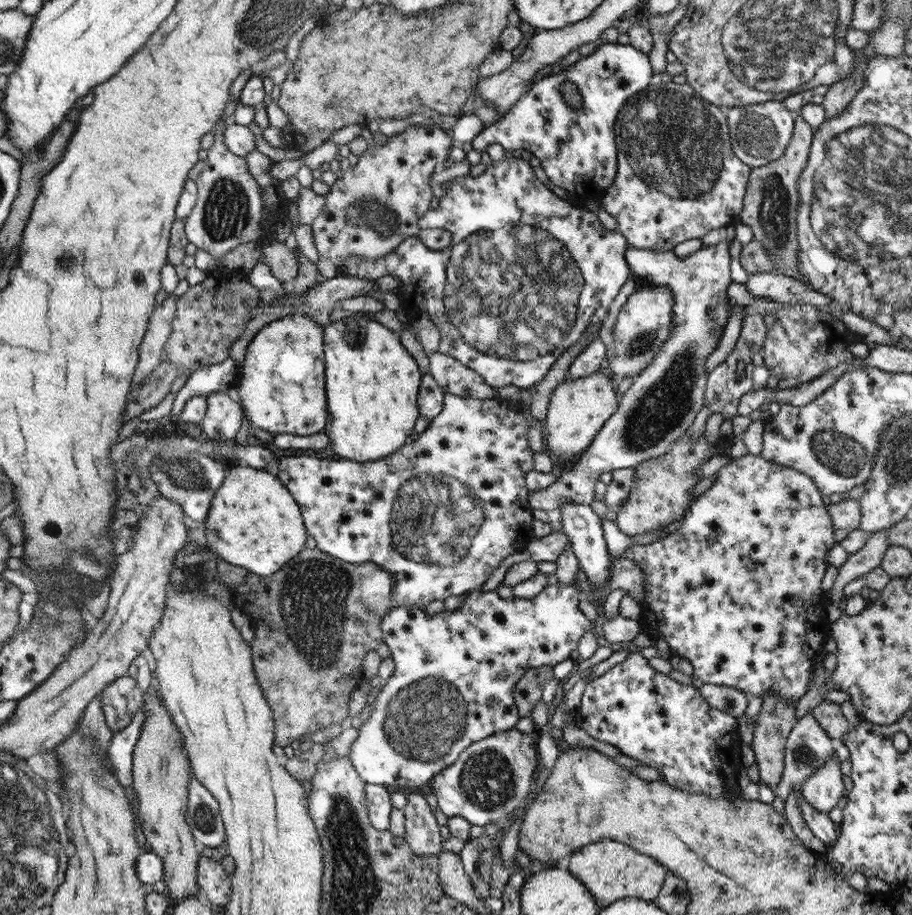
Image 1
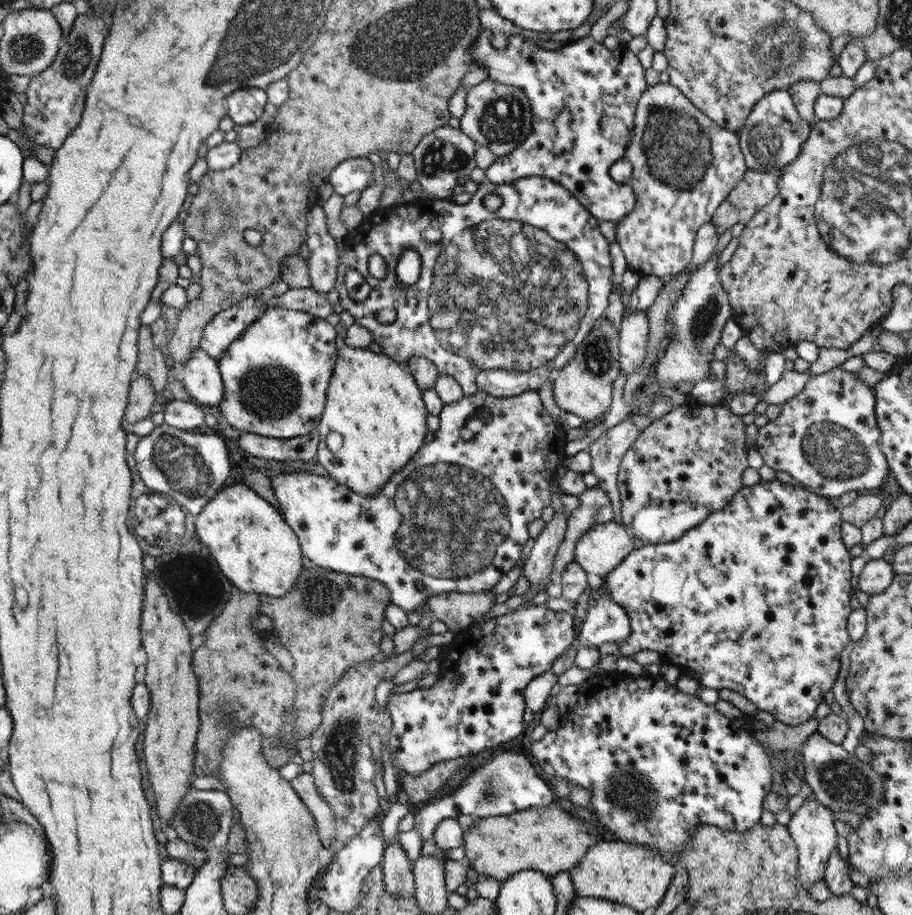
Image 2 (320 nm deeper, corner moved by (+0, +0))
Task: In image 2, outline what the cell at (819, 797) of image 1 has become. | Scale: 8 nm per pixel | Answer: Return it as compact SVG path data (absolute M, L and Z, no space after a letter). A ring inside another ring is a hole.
M815 797L804 801L798 811L791 816L786 825L798 851L798 878L801 886L810 888L814 883L823 880L828 859L837 849L838 834L834 826L834 811L818 802Z

